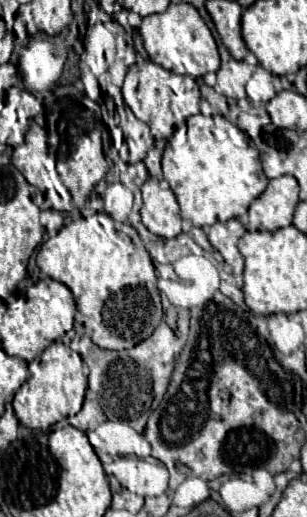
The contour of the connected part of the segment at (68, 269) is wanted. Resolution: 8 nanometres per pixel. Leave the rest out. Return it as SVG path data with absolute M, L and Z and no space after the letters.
M96 213L94 216L74 220L66 224L54 238L46 240L37 250L36 264L40 269L37 282L44 278L54 278L66 284L76 300L78 310L92 322L92 342L104 350L126 350L142 340L146 340L162 320L160 292L156 288L156 274L150 254L146 252L138 232L128 222L116 222L108 214Z

